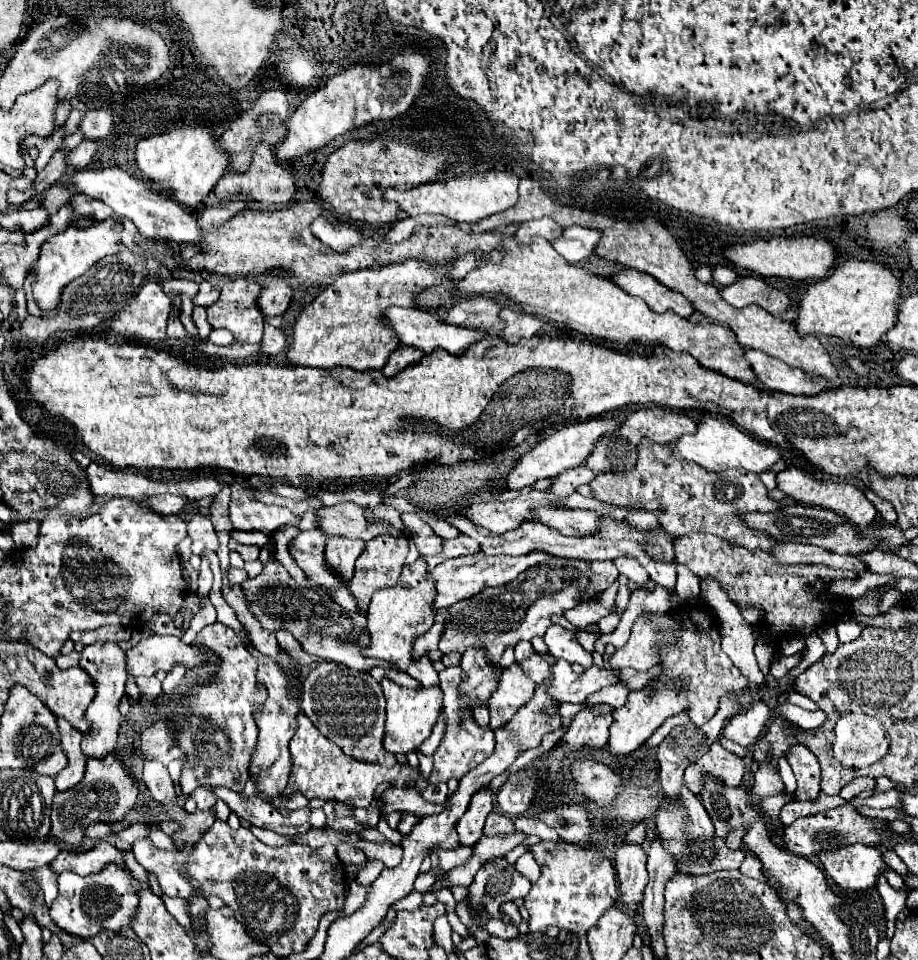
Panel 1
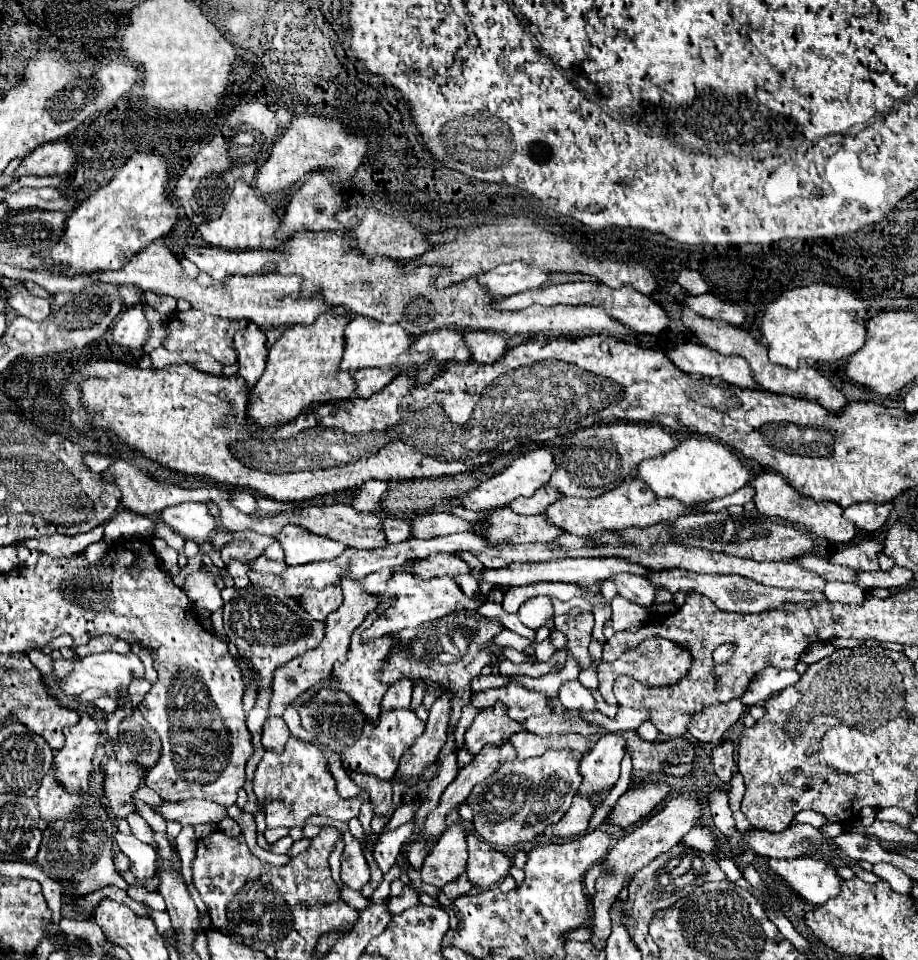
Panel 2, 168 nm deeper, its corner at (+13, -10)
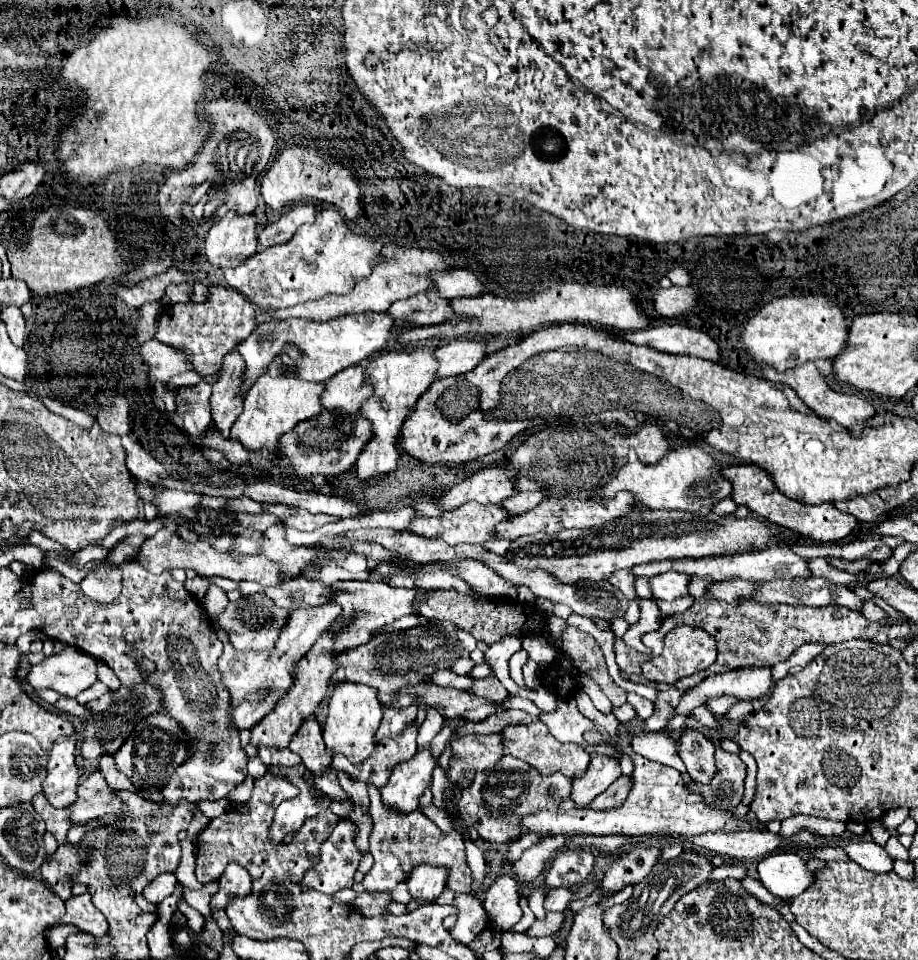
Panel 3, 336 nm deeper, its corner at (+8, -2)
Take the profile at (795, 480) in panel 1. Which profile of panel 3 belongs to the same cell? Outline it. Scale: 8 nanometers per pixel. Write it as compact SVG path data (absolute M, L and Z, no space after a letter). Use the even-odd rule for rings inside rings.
M742 464L742 466L730 466L726 470L720 470L722 478L726 478L728 482L732 482L732 494L730 498L738 504L738 506L746 506L752 514L778 524L782 528L790 528L802 536L808 536L816 542L838 542L842 538L846 538L852 528L856 526L856 518L850 514L844 514L840 510L834 510L832 504L818 504L818 506L810 506L798 500L790 500L786 496L782 496L782 492L774 486L772 478L762 472L758 466L754 464Z

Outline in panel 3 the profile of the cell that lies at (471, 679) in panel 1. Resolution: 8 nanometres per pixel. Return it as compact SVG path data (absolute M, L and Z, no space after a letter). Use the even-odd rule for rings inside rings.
M430 748L416 752L410 762L402 762L402 766L394 768L388 784L380 790L382 804L400 814L410 814L418 810L418 798L432 782L432 770L434 758L430 754Z

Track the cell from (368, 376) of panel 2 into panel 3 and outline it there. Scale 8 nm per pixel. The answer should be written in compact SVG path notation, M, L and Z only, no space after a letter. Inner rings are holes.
M354 366L346 368L334 378L330 378L324 386L324 392L320 396L320 404L328 412L338 412L342 416L352 416L358 412L358 402L366 398L370 392L370 386L364 384L364 368Z

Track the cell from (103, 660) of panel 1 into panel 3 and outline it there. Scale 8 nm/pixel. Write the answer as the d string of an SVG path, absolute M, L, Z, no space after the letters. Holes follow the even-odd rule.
M66 738L60 748L54 746L48 754L48 776L42 782L42 792L54 808L68 808L76 800L80 770L74 762L74 748L74 738Z

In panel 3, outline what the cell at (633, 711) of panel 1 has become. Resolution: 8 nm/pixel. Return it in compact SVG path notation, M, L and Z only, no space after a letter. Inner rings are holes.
M596 756L590 760L588 770L578 782L572 782L570 800L576 808L588 806L598 794L602 794L618 776L620 776L620 764L614 762L610 756Z

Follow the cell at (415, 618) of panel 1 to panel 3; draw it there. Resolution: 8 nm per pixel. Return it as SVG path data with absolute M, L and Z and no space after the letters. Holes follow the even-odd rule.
M344 682L334 688L334 696L330 698L330 712L324 724L324 744L334 754L344 754L352 764L362 764L372 750L376 748L374 734L382 720L382 704L376 698L376 690L368 686L354 686L352 682Z

